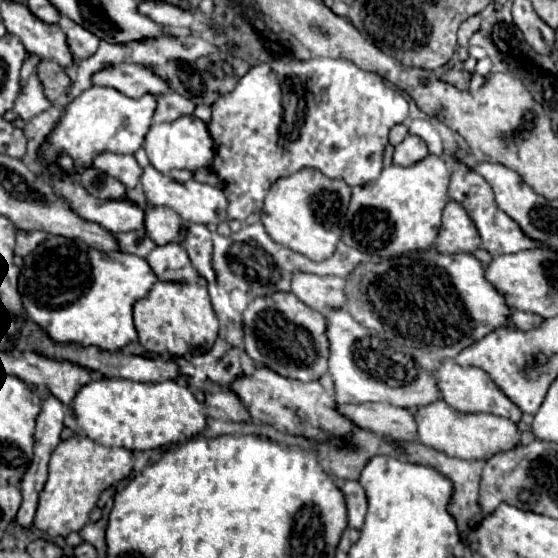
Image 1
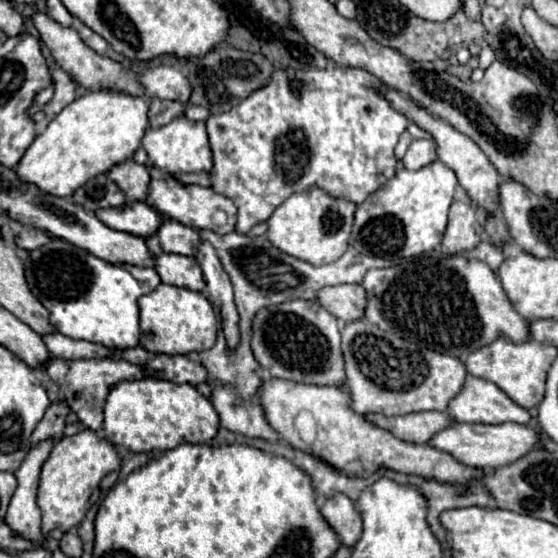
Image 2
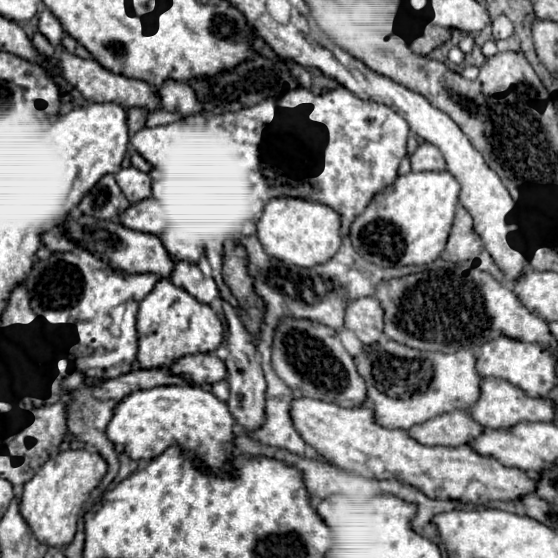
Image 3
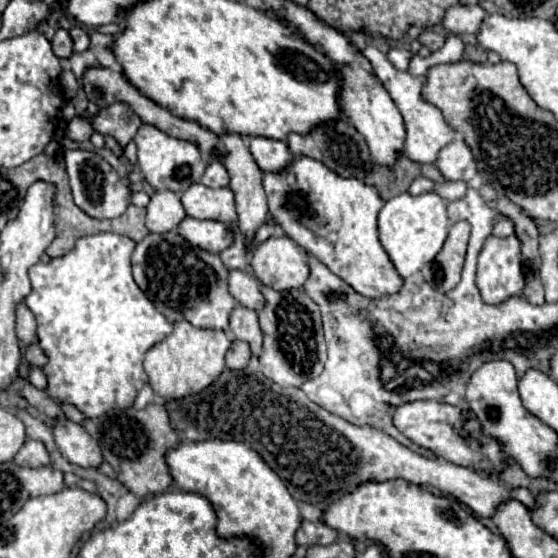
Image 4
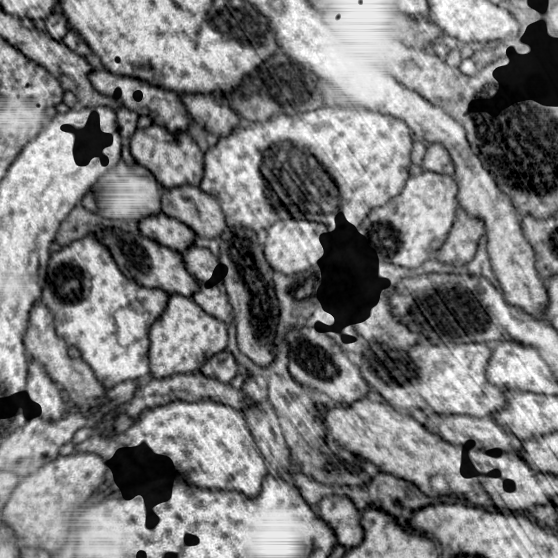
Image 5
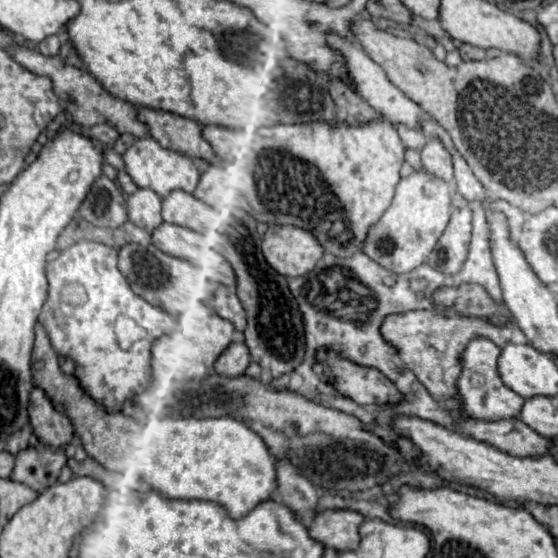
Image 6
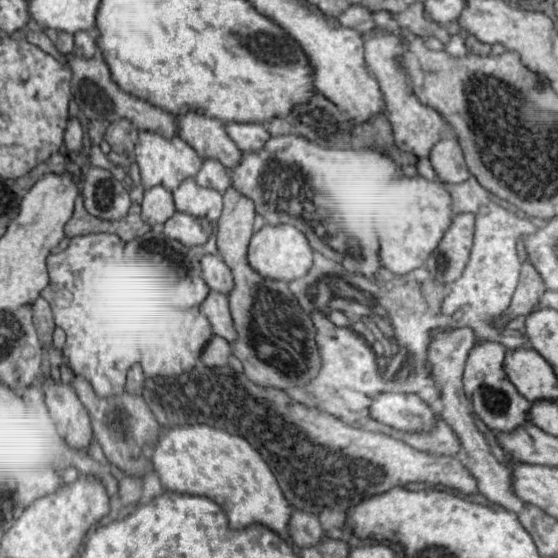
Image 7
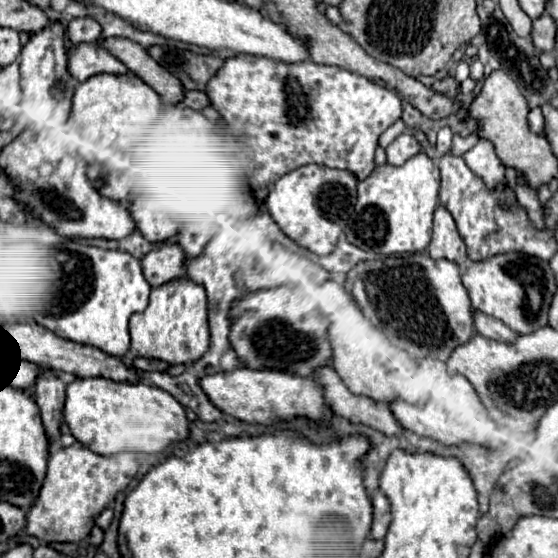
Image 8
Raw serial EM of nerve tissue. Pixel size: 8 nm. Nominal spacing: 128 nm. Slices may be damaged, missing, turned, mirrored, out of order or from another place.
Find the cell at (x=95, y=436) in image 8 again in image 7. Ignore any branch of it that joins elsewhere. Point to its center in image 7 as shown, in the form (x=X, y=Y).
(x=228, y=468)

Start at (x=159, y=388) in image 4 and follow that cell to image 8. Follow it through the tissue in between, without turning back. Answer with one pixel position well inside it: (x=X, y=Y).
(x=173, y=327)

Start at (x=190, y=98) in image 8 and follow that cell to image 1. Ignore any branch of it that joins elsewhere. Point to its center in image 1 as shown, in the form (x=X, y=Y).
(x=171, y=106)

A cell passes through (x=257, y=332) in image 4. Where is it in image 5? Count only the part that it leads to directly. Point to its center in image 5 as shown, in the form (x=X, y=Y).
(x=213, y=300)

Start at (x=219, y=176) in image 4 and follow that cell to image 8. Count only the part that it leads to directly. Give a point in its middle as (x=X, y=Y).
(x=279, y=114)

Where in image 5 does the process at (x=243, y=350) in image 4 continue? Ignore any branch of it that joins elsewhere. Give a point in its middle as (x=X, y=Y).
(x=224, y=368)

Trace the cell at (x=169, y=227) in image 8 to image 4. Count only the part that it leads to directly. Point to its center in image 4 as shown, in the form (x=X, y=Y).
(x=246, y=289)

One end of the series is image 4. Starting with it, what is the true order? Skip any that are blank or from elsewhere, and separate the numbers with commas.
4, 7, 6, 5, 3, 2, 1, 8

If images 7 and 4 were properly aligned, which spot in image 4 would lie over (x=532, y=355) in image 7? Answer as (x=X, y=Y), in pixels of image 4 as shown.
(x=533, y=366)

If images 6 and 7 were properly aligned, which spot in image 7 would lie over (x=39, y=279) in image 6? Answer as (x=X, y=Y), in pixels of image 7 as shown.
(x=45, y=265)

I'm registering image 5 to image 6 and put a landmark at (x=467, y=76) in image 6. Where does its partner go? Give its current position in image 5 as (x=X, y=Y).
(x=475, y=79)

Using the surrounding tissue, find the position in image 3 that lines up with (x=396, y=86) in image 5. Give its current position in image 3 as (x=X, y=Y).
(x=393, y=85)

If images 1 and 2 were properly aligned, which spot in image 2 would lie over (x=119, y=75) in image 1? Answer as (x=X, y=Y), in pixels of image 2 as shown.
(x=129, y=71)

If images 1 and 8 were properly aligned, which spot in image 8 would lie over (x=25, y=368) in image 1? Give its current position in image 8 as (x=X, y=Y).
(x=32, y=375)

